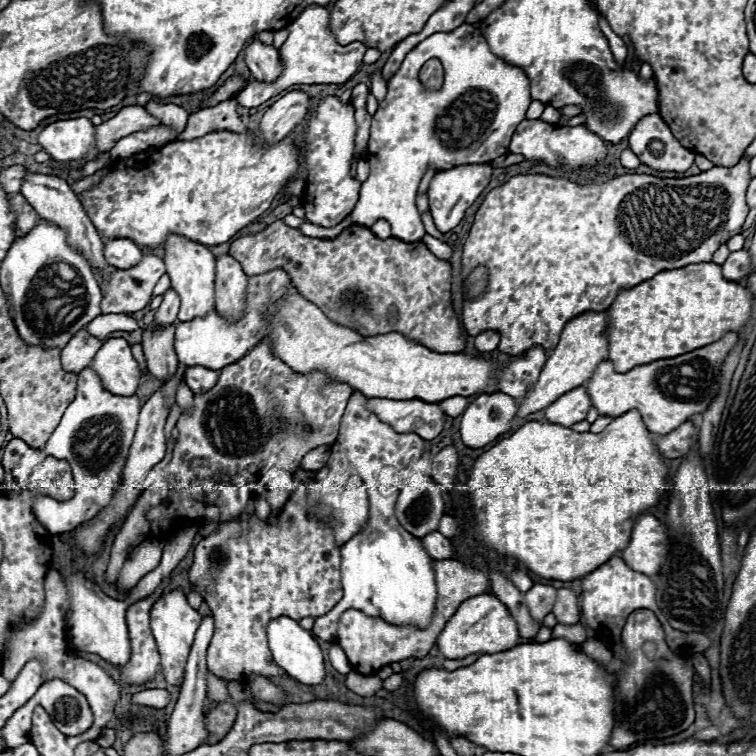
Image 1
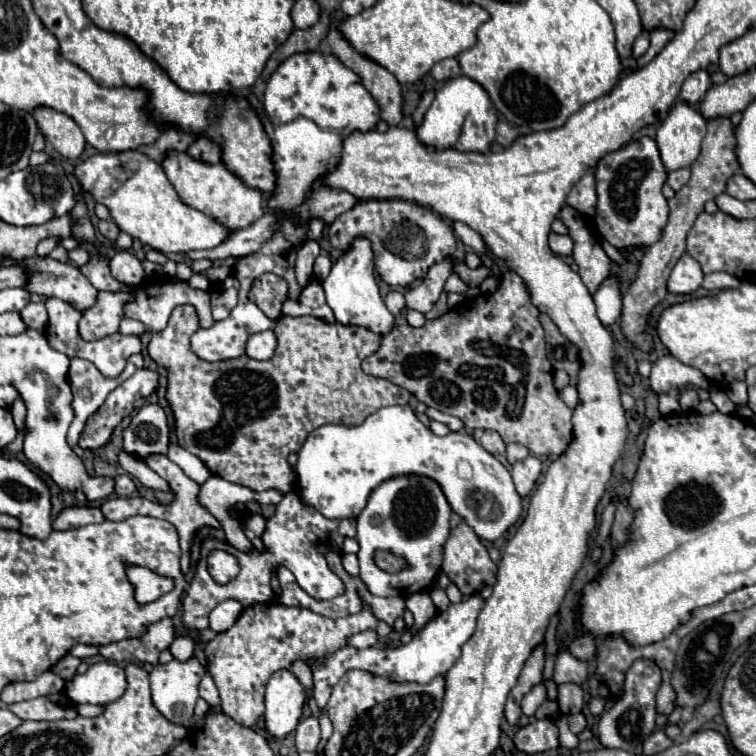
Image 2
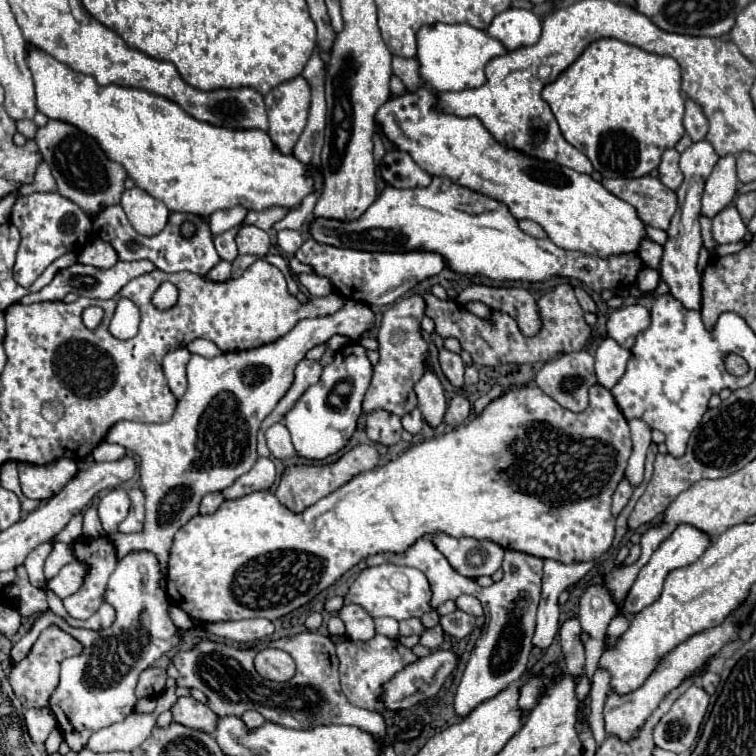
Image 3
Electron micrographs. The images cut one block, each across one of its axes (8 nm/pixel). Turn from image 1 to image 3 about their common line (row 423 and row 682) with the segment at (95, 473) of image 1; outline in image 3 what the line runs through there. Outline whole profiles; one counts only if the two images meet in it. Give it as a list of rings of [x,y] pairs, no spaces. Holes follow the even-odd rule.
[[[128,554],[118,562],[104,592],[104,600],[116,610],[116,620],[108,630],[100,630],[96,634],[76,634],[64,618],[58,622],[58,616],[48,608],[36,616],[28,634],[18,640],[10,652],[12,662],[20,662],[32,648],[38,634],[50,624],[62,624],[68,634],[84,644],[84,652],[80,656],[72,656],[68,664],[62,664],[58,690],[50,698],[50,710],[60,724],[64,740],[76,752],[86,746],[94,732],[114,722],[122,722],[134,710],[134,688],[140,672],[152,666],[164,652],[180,642],[176,636],[176,626],[168,616],[168,602],[158,584],[160,578],[162,574],[154,554]]]

